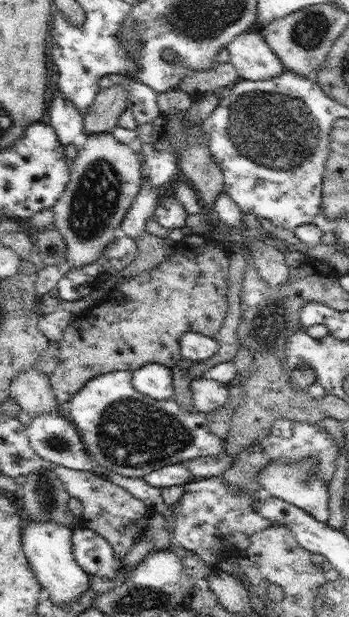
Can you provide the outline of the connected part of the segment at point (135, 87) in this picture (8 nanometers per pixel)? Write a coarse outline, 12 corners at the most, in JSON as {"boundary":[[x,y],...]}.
{"boundary":[[117,73],[98,81],[101,90],[114,84],[127,91],[127,110],[138,126],[163,118],[159,93]]}

